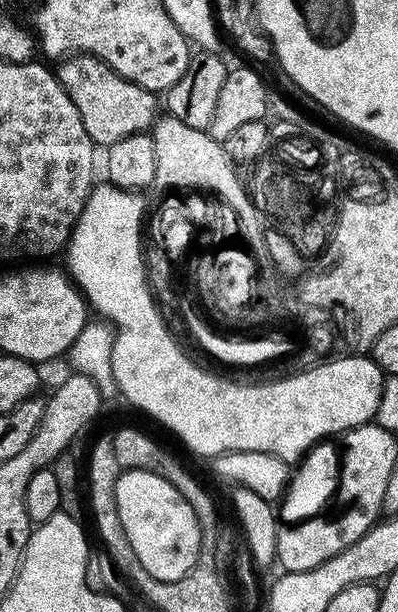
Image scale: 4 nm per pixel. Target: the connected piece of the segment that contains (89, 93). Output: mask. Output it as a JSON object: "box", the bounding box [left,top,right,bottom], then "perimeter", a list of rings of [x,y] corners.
{"box":[57,54,160,148],"perimeter":[[[92,54],[70,56],[57,67],[60,84],[72,96],[80,116],[84,116],[84,128],[92,136],[95,147],[109,148],[118,142],[127,142],[137,134],[145,134],[160,117],[160,102],[144,88],[121,78],[108,64]]]}

